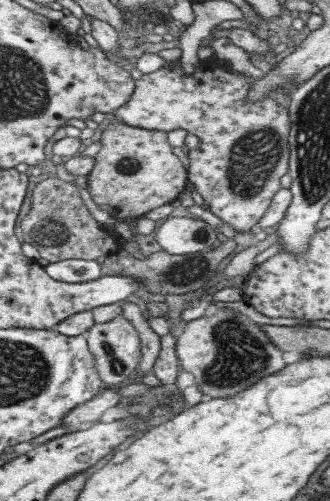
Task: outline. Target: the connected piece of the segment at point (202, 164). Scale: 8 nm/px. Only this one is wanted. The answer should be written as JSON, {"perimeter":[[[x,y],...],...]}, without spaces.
{"perimeter":[[[217,58],[199,59],[198,67],[192,74],[186,75],[180,63],[166,62],[162,69],[144,74],[140,80],[135,81],[132,96],[124,106],[114,111],[114,115],[116,121],[124,125],[166,133],[173,129],[186,129],[188,135],[198,137],[200,147],[190,150],[188,155],[190,163],[187,178],[209,205],[209,211],[218,216],[223,223],[231,225],[237,231],[251,231],[264,218],[272,198],[282,188],[280,177],[288,173],[290,117],[288,109],[276,103],[275,95],[264,96],[258,102],[248,102],[250,87],[254,85],[256,79],[226,67],[225,64],[221,65],[217,61]]]}

